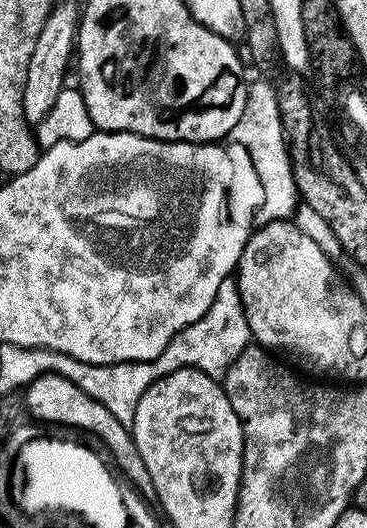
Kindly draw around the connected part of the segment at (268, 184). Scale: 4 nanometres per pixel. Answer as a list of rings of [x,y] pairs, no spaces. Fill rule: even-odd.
[[[259,86],[259,89],[249,89],[246,103],[246,112],[242,117],[242,121],[236,123],[231,131],[230,138],[236,140],[247,152],[251,169],[257,173],[261,178],[262,188],[265,189],[265,201],[263,202],[263,210],[261,217],[264,222],[288,222],[294,218],[301,198],[300,193],[294,181],[293,163],[290,157],[290,146],[285,135],[285,126],[283,119],[280,117],[280,105],[279,97],[276,95],[271,99],[265,99],[261,97],[261,91],[263,87]]]

